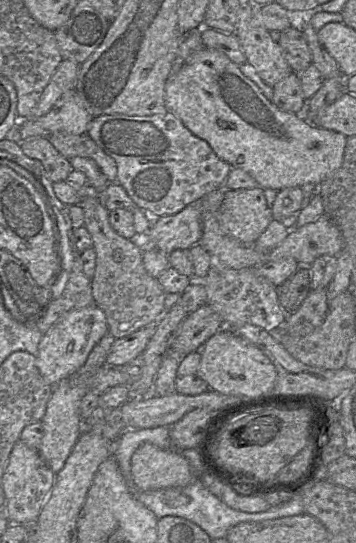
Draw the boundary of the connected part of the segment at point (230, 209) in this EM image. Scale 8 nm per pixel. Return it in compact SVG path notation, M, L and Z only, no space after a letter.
M264 189L226 190L217 212L221 230L240 242L253 245L273 220Z

